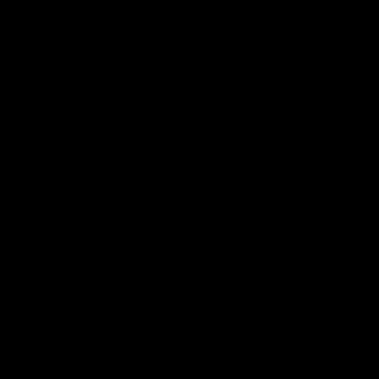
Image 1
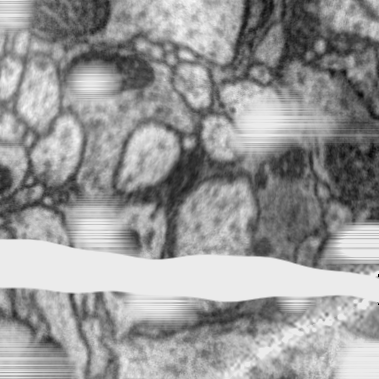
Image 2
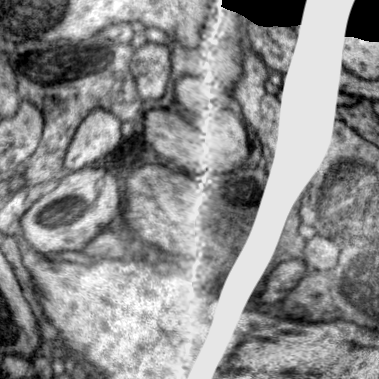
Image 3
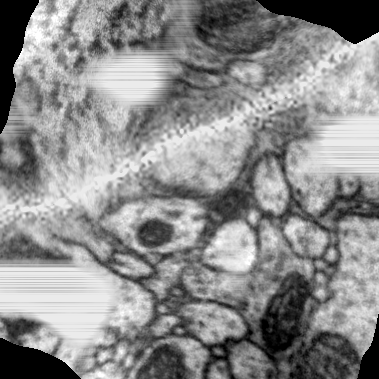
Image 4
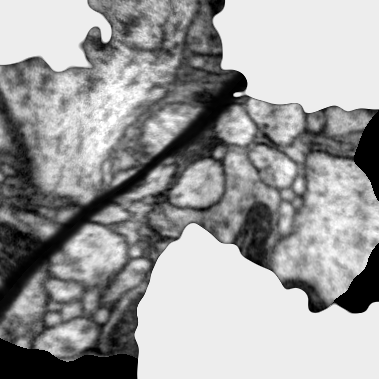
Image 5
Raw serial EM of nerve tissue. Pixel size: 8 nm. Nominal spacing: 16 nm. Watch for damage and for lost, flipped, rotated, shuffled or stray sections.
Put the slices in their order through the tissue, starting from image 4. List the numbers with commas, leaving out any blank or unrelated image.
4, 2, 5, 3

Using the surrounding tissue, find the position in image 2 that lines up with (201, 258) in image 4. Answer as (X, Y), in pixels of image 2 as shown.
(120, 191)

